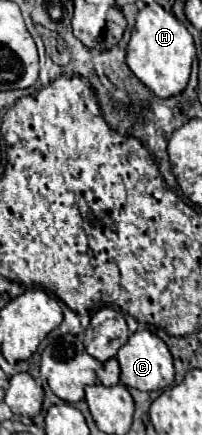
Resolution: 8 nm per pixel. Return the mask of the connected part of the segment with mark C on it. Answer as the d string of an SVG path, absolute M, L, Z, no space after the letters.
M141 330L129 336L127 344L119 348L117 352L117 360L121 364L121 384L129 386L129 388L137 388L137 390L163 390L167 386L173 384L175 380L175 370L173 370L173 358L169 348L165 346L165 342L149 332L149 330Z

